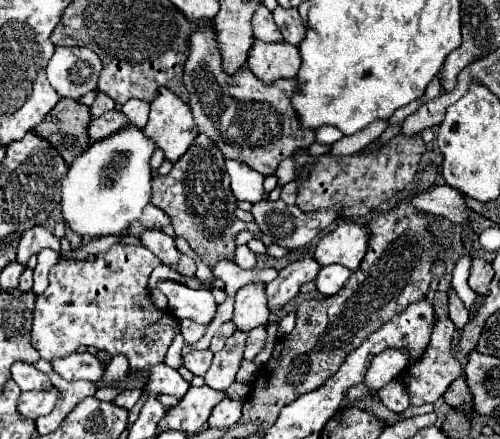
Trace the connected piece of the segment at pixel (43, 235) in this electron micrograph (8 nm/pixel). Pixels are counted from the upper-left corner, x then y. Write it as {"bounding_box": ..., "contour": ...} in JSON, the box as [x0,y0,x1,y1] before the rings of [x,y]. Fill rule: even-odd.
{"bounding_box":[18,225,60,263],"contour":[[[36,225],[36,227],[28,229],[28,231],[24,231],[22,241],[18,245],[18,261],[26,263],[30,255],[38,253],[44,247],[60,251],[60,239],[50,229],[42,227],[42,225]]]}

